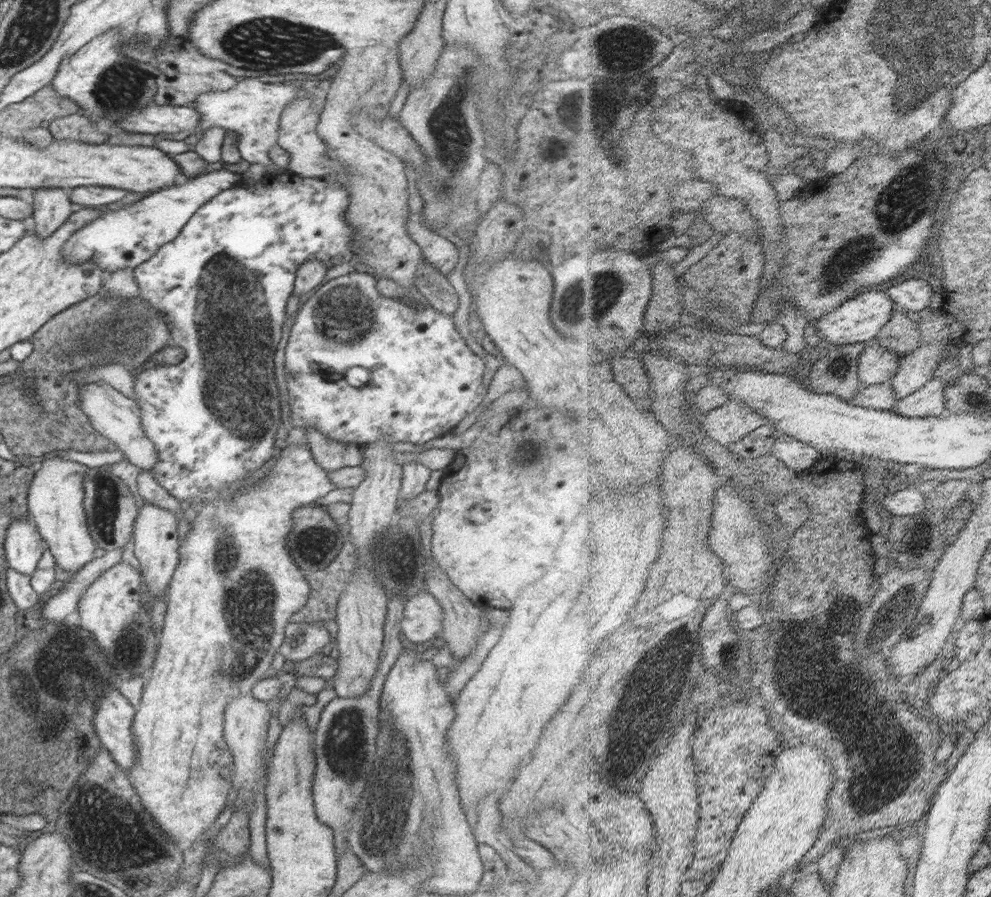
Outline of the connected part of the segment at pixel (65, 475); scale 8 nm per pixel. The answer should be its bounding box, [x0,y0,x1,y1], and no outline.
[27,453,98,579]

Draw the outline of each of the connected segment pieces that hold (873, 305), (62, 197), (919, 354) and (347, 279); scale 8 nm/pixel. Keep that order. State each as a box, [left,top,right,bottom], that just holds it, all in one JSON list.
[[815,290,898,347],[33,188,73,238],[892,344,946,400],[285,269,487,446]]

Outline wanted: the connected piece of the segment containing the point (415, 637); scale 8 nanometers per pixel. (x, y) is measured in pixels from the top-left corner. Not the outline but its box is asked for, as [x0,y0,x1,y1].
[400,591,445,644]

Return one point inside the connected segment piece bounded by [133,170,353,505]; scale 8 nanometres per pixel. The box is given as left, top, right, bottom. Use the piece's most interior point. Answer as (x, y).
(222, 286)

